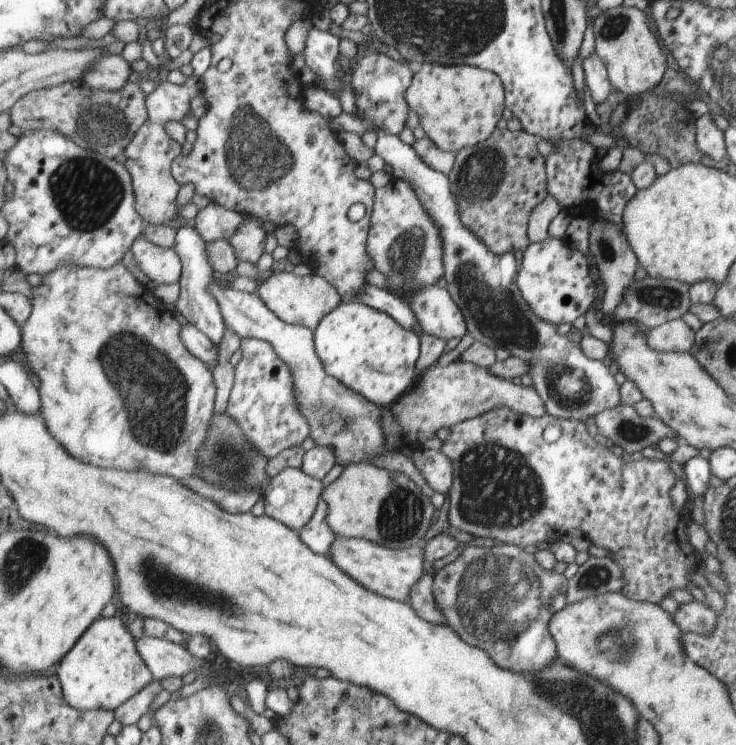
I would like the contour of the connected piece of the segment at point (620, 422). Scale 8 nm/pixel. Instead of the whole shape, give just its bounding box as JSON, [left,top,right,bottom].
[591,405,677,455]

